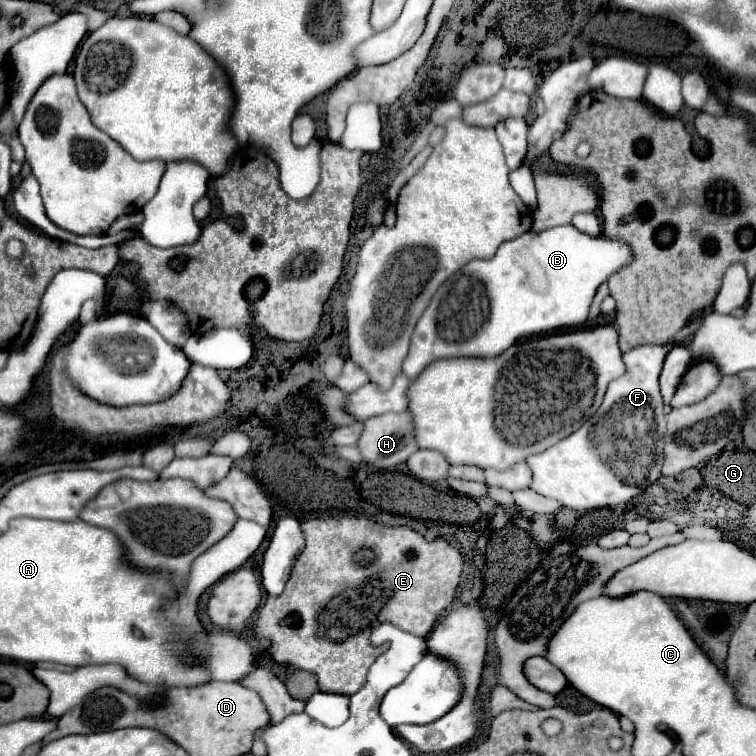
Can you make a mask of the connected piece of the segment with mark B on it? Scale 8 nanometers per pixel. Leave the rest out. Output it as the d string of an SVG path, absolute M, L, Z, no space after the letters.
M573 225L553 227L541 233L525 233L505 241L493 259L475 259L467 265L475 279L483 281L491 315L487 323L467 341L445 343L437 333L437 305L431 305L419 319L403 373L417 379L421 371L443 357L493 357L509 349L517 339L549 333L555 329L583 325L597 289L617 271L633 261L631 247L607 235L591 237Z

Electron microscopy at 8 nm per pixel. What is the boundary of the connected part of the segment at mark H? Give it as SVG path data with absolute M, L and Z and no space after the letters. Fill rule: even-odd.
M409 411L385 413L377 419L365 421L365 431L359 439L359 451L373 467L393 469L395 465L405 463L417 449L413 415Z

